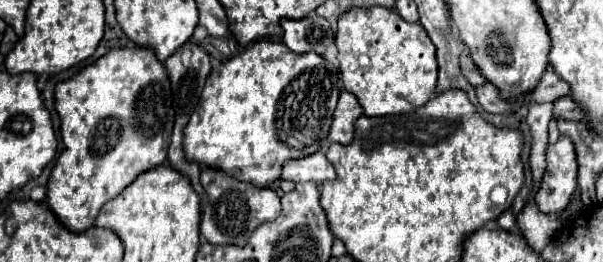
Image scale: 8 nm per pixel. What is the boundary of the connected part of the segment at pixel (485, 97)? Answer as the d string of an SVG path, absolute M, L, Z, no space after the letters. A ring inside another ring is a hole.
M490 83L476 87L476 97L486 113L512 113L516 109L514 105L506 105L504 101L500 101L496 87Z

